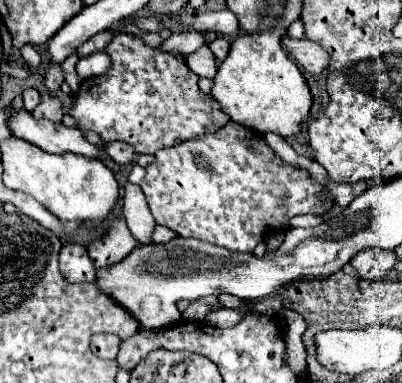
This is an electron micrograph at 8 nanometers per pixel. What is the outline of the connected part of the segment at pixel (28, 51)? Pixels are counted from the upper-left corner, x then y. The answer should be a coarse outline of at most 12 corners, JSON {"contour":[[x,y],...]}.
{"contour":[[24,45],[20,53],[28,66],[37,69],[41,57],[30,45]]}

